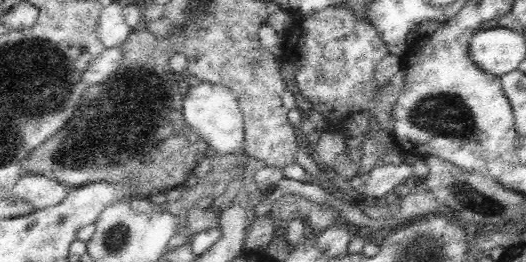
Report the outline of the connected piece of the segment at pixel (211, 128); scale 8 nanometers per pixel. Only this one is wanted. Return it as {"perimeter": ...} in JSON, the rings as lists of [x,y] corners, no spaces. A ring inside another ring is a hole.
{"perimeter":[[[203,81],[196,86],[189,86],[191,88],[182,100],[182,111],[186,124],[197,134],[198,139],[212,146],[222,156],[243,151],[244,116],[236,96],[222,84]]]}

